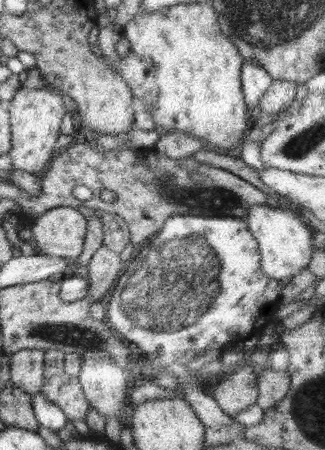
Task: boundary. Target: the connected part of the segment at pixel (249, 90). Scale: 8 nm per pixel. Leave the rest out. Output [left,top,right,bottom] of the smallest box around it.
[240,61,274,111]

